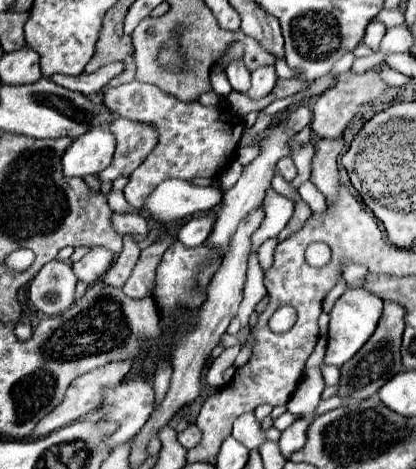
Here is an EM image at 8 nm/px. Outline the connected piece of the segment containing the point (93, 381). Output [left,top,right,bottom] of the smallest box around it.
[28,361,132,439]

